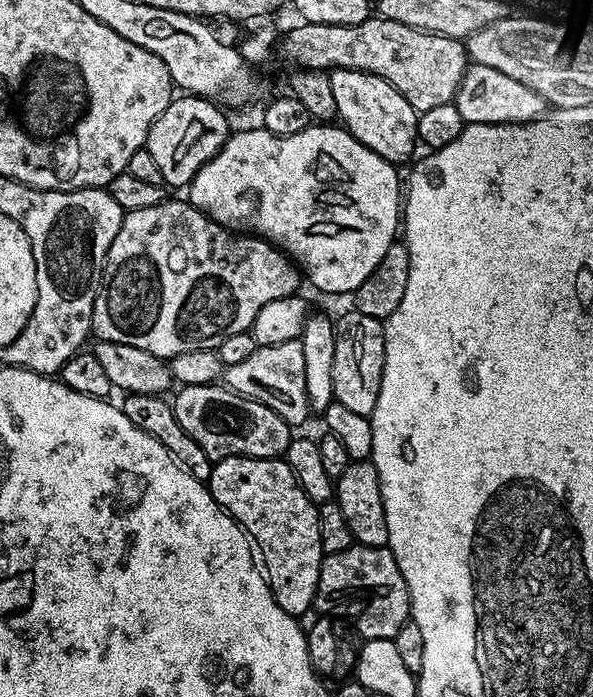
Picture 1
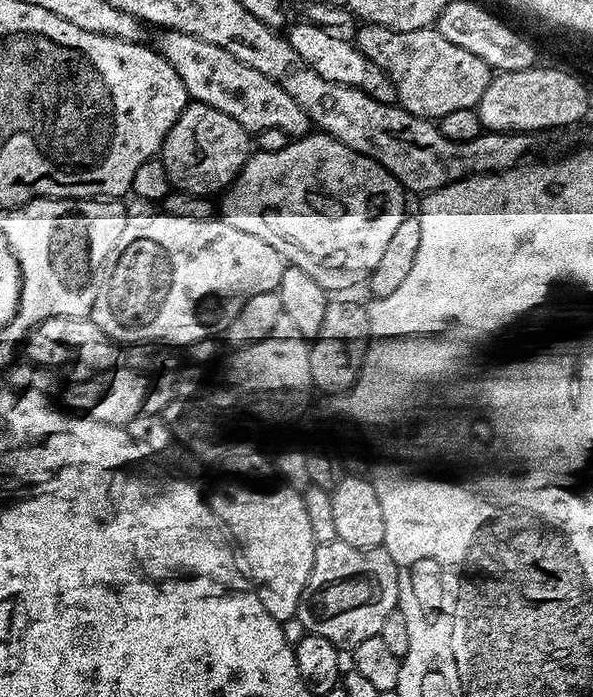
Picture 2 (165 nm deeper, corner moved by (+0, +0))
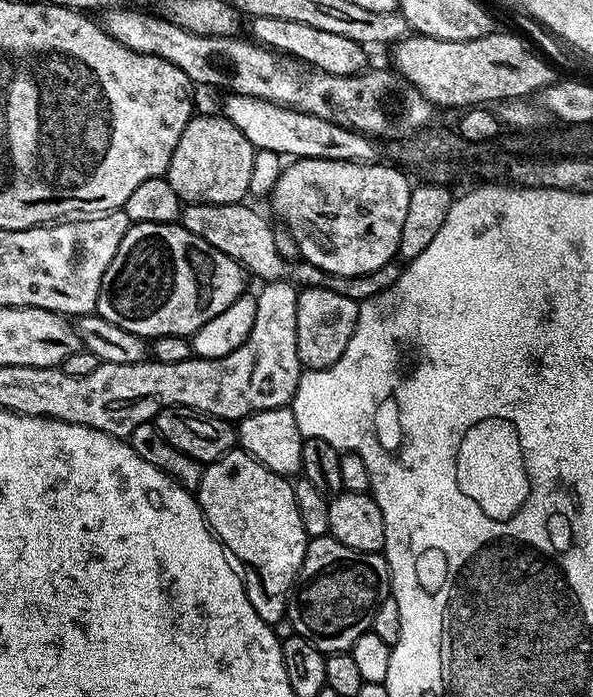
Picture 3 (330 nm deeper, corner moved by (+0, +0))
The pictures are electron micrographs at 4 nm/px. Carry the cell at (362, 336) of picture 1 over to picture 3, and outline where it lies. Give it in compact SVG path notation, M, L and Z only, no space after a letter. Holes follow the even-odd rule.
M305 287L298 298L298 330L296 331L298 334L298 358L301 365L308 370L323 370L334 366L334 362L338 362L338 358L342 358L342 354L354 334L359 313L360 305L357 301L346 298L342 294L334 294L334 290Z

